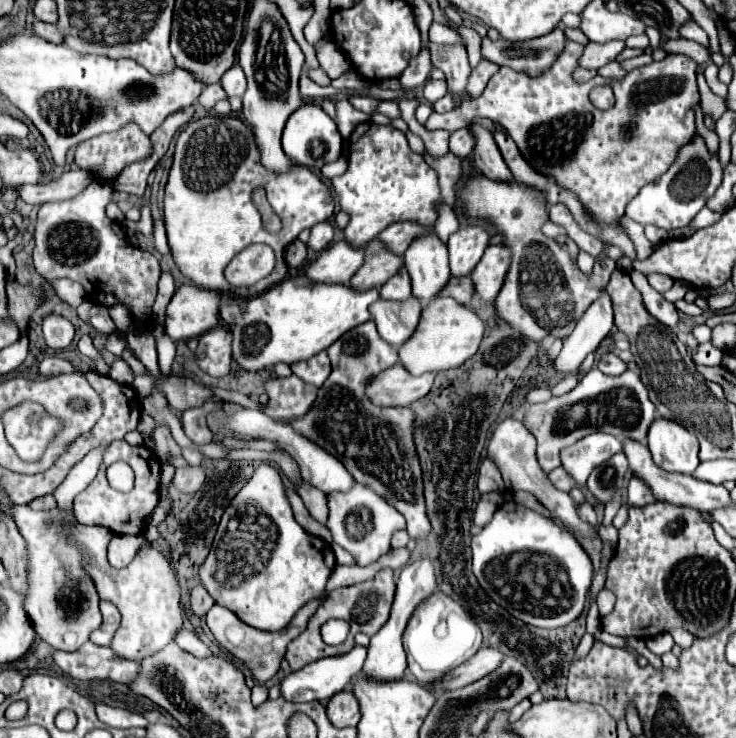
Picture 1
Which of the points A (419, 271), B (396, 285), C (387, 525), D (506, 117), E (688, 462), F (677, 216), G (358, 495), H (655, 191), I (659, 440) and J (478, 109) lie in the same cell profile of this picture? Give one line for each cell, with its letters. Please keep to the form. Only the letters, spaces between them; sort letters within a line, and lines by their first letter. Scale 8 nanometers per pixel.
A
B
C G
D J
E I
F H

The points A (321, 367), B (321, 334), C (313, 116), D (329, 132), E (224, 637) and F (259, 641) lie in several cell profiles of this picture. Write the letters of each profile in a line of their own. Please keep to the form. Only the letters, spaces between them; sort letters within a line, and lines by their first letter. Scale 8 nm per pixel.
A
B
C D
E F

